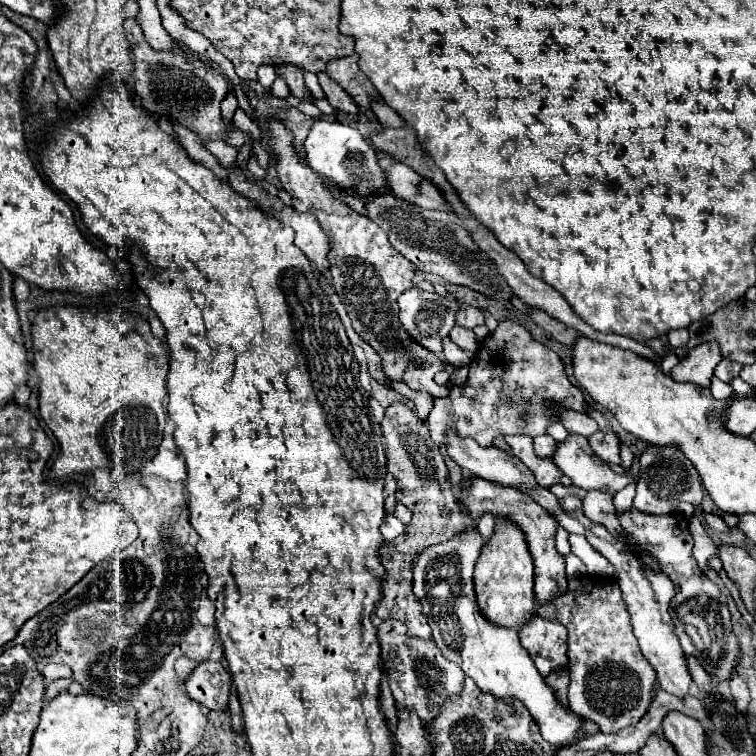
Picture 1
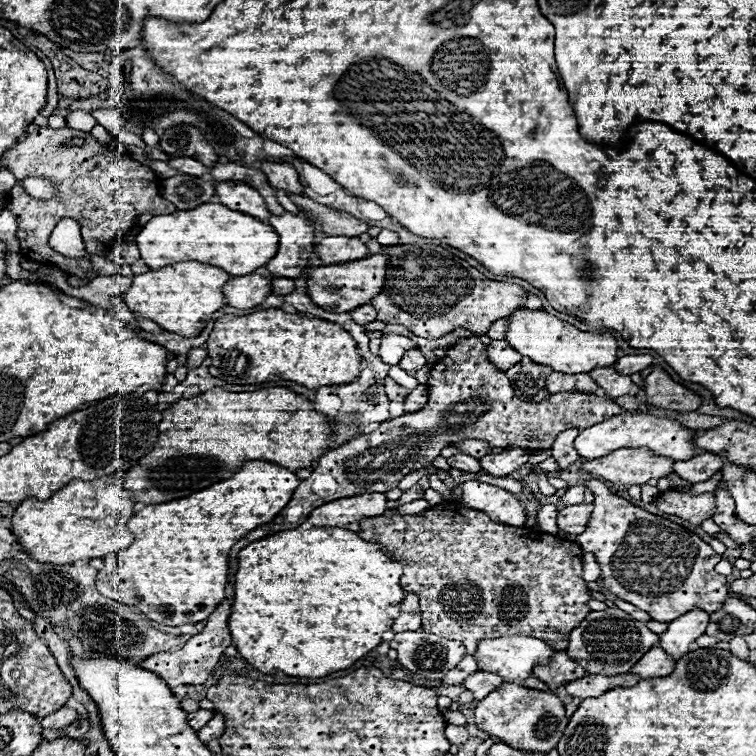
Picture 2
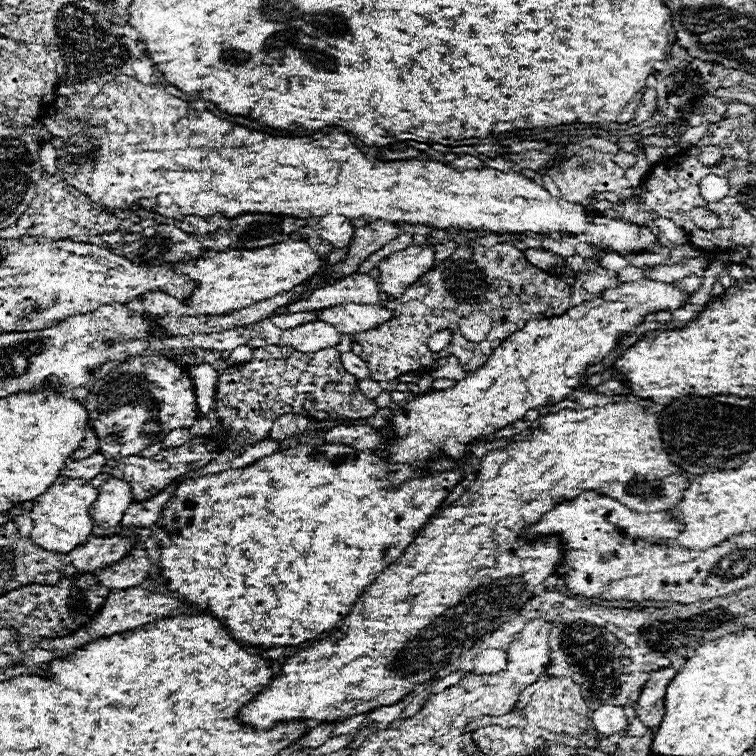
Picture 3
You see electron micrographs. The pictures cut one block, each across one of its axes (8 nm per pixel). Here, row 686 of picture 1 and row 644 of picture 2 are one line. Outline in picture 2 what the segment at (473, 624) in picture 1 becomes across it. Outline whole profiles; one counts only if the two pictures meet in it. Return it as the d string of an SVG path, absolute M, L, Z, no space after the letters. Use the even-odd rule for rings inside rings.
M508 636L508 638L494 638L494 640L478 642L478 650L474 658L478 660L478 666L484 672L494 672L502 676L506 682L522 682L532 676L532 670L536 666L550 664L554 652L556 650L544 640L532 638L532 636Z

